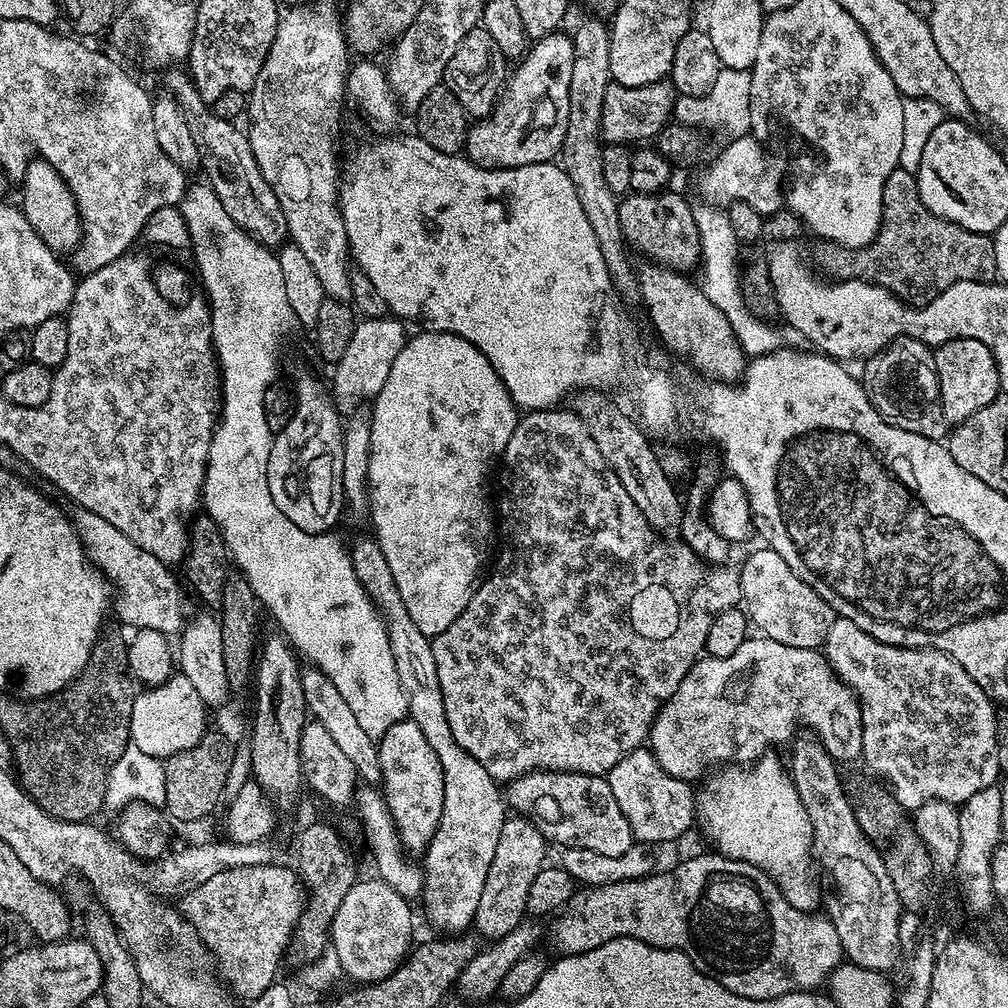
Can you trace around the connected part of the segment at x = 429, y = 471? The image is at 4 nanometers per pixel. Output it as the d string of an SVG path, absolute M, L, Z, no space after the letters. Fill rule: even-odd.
M421 331L421 336L414 335L405 342L403 350L398 354L390 366L389 377L381 392L374 397L372 408L370 407L371 424L369 470L368 470L368 508L372 514L372 528L374 537L382 554L386 558L386 566L390 568L390 574L394 580L394 586L398 588L398 594L402 594L402 602L406 602L406 610L410 610L410 618L422 634L429 638L442 634L447 630L466 610L470 598L476 593L478 581L481 579L480 571L484 568L484 559L488 556L488 547L492 544L492 532L497 531L498 520L494 515L494 496L488 493L488 475L492 472L492 463L497 463L498 458L503 457L506 450L506 442L510 442L510 434L514 434L514 426L518 419L516 403L510 398L506 386L500 375L490 366L486 354L478 350L466 338L449 332Z

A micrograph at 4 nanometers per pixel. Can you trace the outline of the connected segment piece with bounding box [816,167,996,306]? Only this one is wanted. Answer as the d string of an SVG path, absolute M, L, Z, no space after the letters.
M896 168L886 178L886 186L882 190L882 206L884 217L880 223L880 229L872 243L864 248L843 248L840 244L821 243L816 252L816 260L820 263L819 271L825 277L837 280L866 280L869 284L877 284L886 290L890 290L895 296L905 302L911 302L919 306L929 300L933 300L942 290L954 286L960 280L991 281L996 276L996 259L994 258L994 246L992 236L966 230L938 214L934 214L920 200L918 194L918 182L915 175L905 168Z

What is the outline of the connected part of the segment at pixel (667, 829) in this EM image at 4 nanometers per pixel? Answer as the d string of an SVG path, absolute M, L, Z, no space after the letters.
M641 746L626 753L608 771L606 779L614 794L614 802L618 802L626 822L630 822L633 837L641 845L653 846L676 840L688 827L693 827L696 815L693 785L666 774L666 770L656 764L654 754L647 747Z

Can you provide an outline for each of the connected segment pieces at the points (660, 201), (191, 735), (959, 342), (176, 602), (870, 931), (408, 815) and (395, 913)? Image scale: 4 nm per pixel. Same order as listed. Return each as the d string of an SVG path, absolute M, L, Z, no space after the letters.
M673 190L642 194L632 192L619 201L618 220L625 241L638 251L645 252L649 261L673 268L683 274L691 273L700 263L700 239L694 222L693 205L687 204Z
M174 674L166 682L154 684L143 689L135 697L130 714L130 740L144 754L167 758L198 742L209 727L206 705L198 698L198 690L190 683L190 678Z
M958 338L935 349L936 369L940 379L942 414L949 425L966 422L970 414L978 414L994 397L1001 395L1000 375L994 354L982 342L974 338Z
M76 508L74 523L89 564L114 589L114 616L116 612L117 618L129 624L132 630L149 628L165 634L179 633L186 623L184 592L172 577L173 569L152 554L146 554L146 550L134 546L122 530L110 526L106 518L98 518L98 514L90 510Z
M801 729L791 741L792 756L788 758L788 768L799 800L808 814L812 824L812 853L815 861L828 872L834 884L834 906L828 910L832 924L842 942L845 957L864 969L872 972L890 972L898 962L904 941L899 934L899 922L904 907L898 898L898 890L891 881L890 872L886 868L883 853L872 843L869 835L860 825L853 812L851 797L844 788L838 774L837 761L829 754L811 729Z
M402 718L397 724L392 724L390 730L379 737L378 751L382 793L400 845L408 854L422 854L430 846L434 830L438 830L438 822L442 818L444 783L438 754L434 754L422 730L418 730L410 718Z
M379 878L357 879L350 894L342 898L342 906L338 906L338 914L334 914L330 946L338 954L340 965L350 980L361 985L374 984L394 974L399 964L403 964L413 943L412 912L408 906L407 899Z

